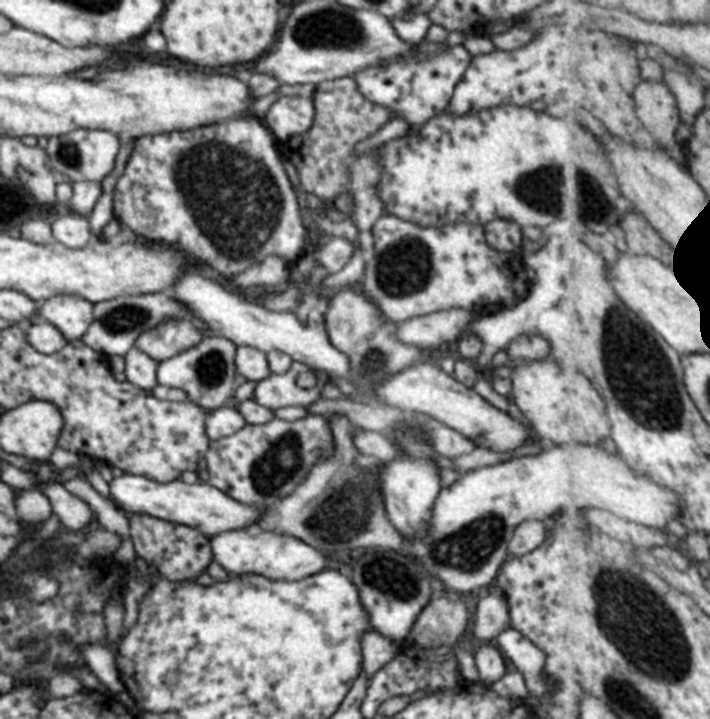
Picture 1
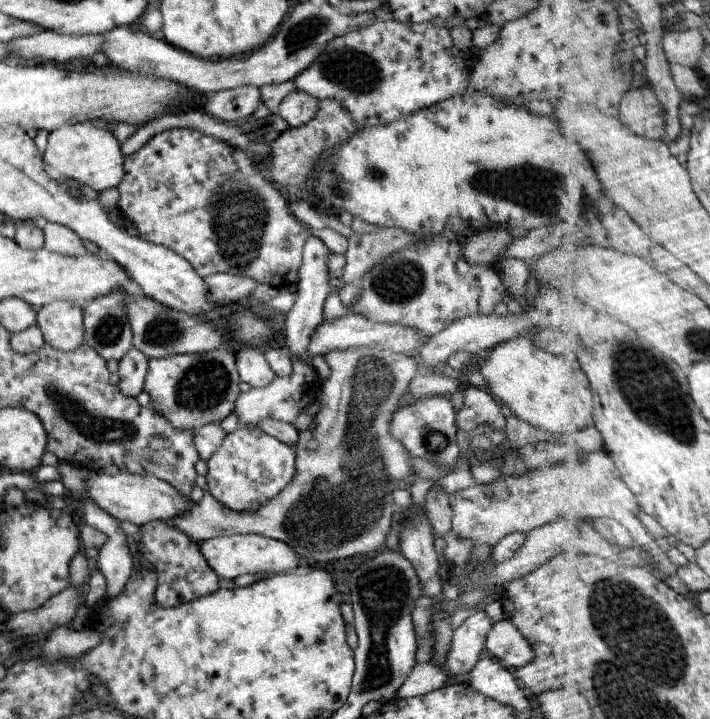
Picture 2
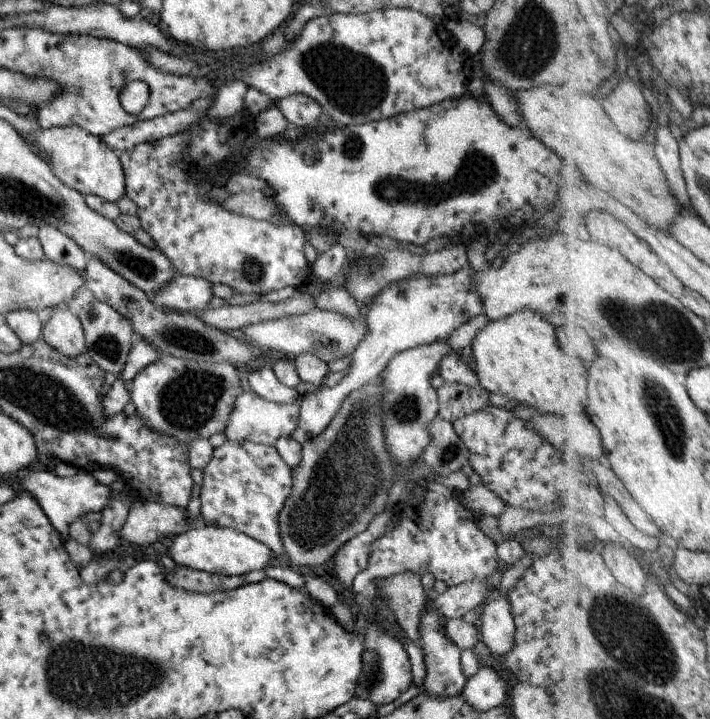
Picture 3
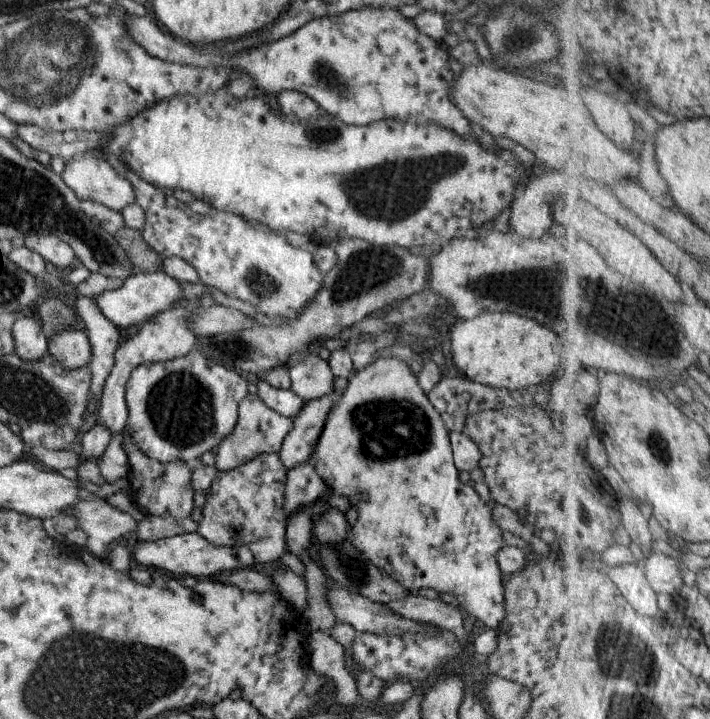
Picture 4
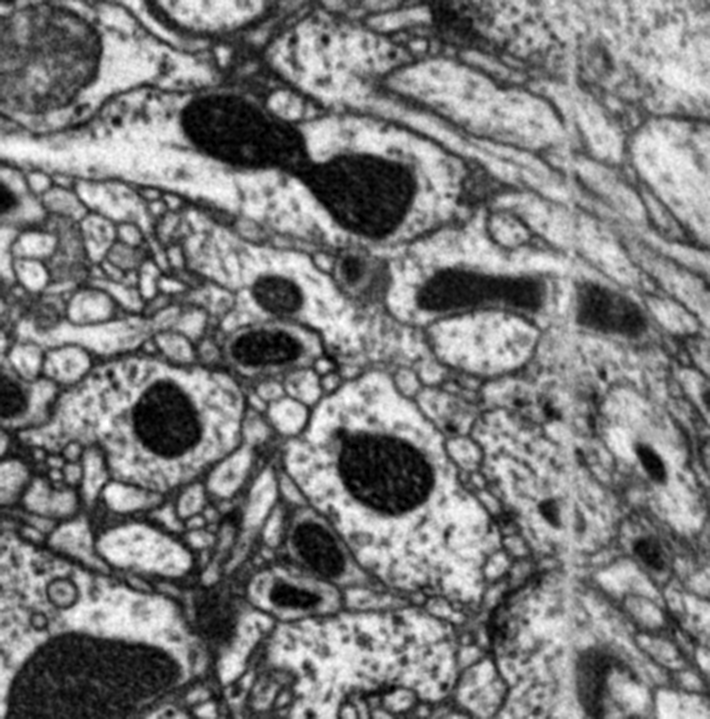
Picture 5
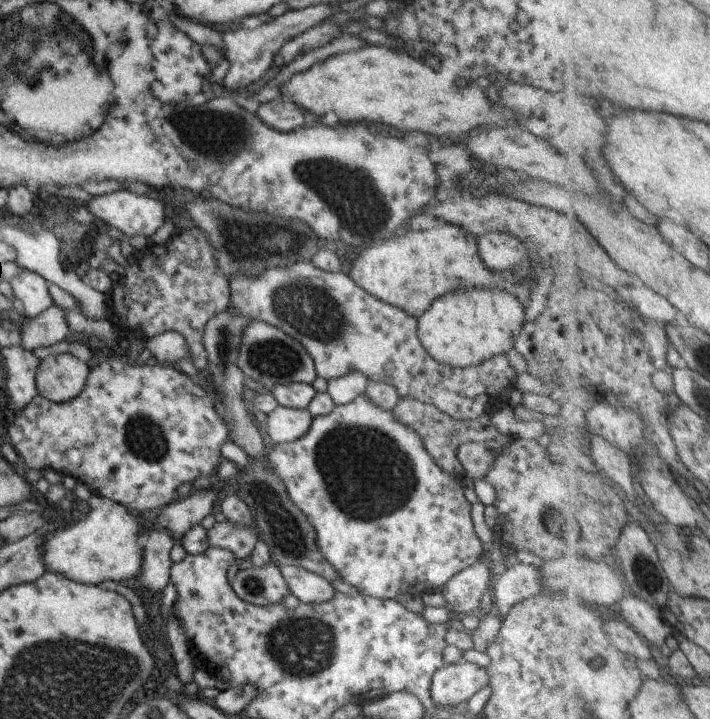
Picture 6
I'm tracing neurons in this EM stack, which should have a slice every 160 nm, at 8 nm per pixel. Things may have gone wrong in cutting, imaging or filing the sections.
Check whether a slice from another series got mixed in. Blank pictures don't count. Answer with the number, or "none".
none

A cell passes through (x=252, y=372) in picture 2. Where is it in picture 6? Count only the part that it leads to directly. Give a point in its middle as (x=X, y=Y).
(x=284, y=425)

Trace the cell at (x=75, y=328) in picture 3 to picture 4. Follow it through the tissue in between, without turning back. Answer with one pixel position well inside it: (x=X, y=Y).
(x=71, y=349)

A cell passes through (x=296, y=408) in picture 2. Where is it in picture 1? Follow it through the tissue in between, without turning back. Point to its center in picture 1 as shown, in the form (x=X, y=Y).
(x=276, y=391)

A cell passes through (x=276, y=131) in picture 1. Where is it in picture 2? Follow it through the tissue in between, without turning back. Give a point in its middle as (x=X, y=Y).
(x=296, y=110)

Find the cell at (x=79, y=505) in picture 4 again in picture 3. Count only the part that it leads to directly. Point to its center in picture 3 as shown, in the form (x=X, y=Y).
(x=147, y=523)

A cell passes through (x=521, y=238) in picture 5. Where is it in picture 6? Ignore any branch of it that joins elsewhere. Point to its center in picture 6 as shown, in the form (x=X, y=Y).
(x=501, y=252)

